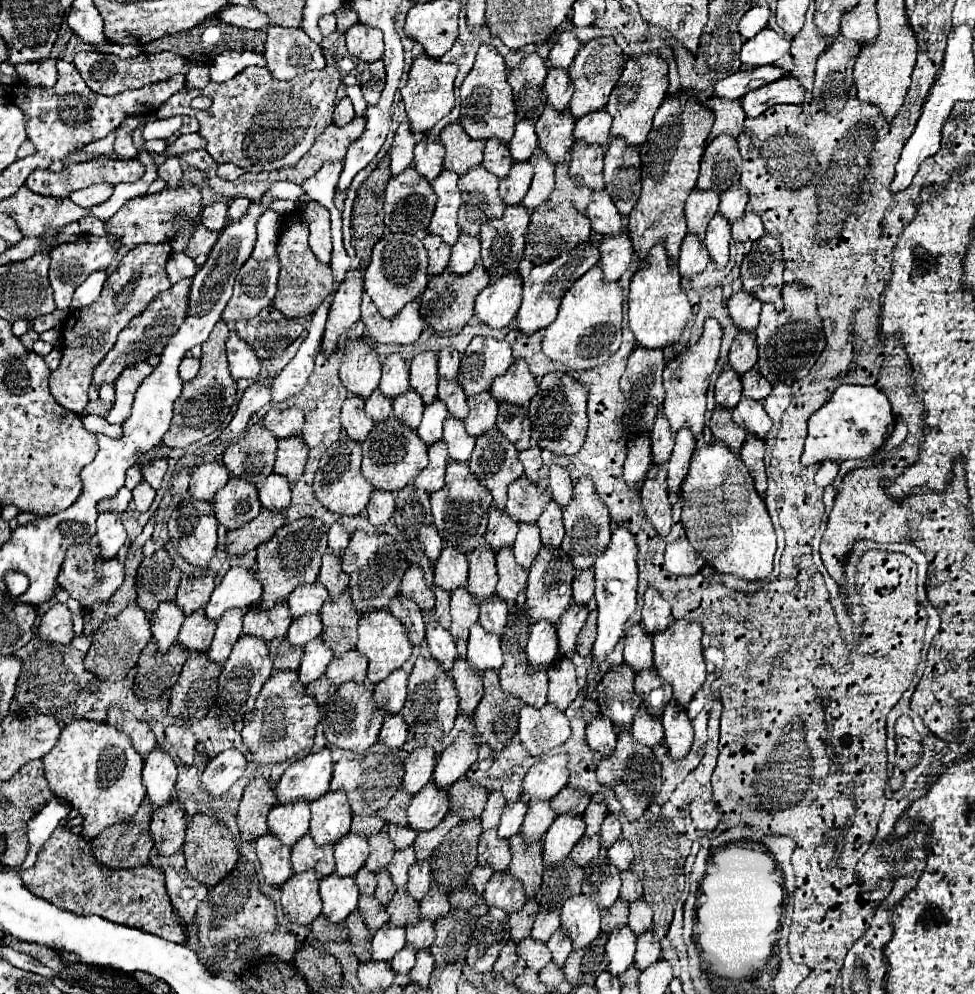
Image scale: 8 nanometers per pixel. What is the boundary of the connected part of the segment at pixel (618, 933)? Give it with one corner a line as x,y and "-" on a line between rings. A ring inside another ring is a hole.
626,924
622,928
614,928
606,944
606,956
610,960
608,972
612,976
620,976
632,964
634,952
636,952
636,938
634,932
630,932
630,926

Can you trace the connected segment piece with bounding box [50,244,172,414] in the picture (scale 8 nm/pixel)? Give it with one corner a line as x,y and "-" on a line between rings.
140,244
122,256
118,268
106,278
104,290
96,302
86,308
72,310
66,324
62,326
62,360
60,366
50,374
50,392
60,406
80,414
88,404
88,388
92,384
92,372
98,362
104,360
108,350
114,346
120,330
140,312
146,310
150,300
172,284
166,278
164,266
172,256
170,244

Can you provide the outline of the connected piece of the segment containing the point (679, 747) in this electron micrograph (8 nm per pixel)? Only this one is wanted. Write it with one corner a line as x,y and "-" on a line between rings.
674,700
666,704
666,712
662,714
664,724
664,740
668,744
672,760
680,760
690,752
694,732
688,712
684,708
674,708

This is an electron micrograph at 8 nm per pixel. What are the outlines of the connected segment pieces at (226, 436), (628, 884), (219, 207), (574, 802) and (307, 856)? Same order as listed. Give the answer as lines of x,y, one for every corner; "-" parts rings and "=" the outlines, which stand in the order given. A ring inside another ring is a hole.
264,378
264,380
258,380
258,382
250,384
246,388
244,396
240,398
238,410
236,410
230,426
222,430
218,440
234,440
234,438
238,438
246,430
250,416
254,412
262,410
266,404
270,404
270,400
272,400
272,378
=
632,870
622,872
622,890
620,896
628,902
634,902
642,896
642,882
638,880
638,876
=
218,200
218,202
204,206
200,220
208,230
220,232
226,226
226,212
228,212
228,204
224,200
=
564,786
562,792
558,792
558,796
554,796
552,800
552,808
558,812
558,814
564,814
568,810
574,810
578,814
582,814
586,810
590,802
590,794
584,792
584,790
576,790
572,786
=
304,834
298,844
292,846
292,868
294,872
316,870
320,878
334,870
334,844
318,846
310,834

